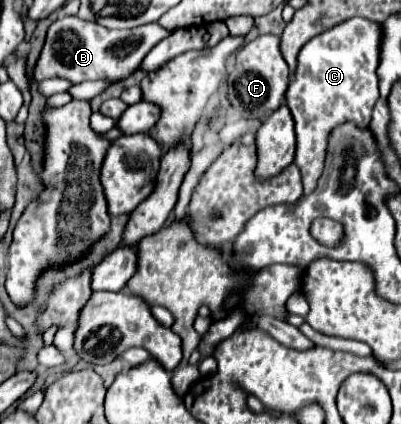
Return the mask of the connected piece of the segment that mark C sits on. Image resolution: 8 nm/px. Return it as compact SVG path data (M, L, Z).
M353 17L313 37L301 49L295 79L289 83L285 99L295 121L295 163L303 177L305 195L313 193L317 181L321 179L325 153L333 129L351 121L359 129L365 129L371 121L373 105L379 99L377 65L381 59L381 41L383 25L377 25L377 21L365 21L363 17Z

